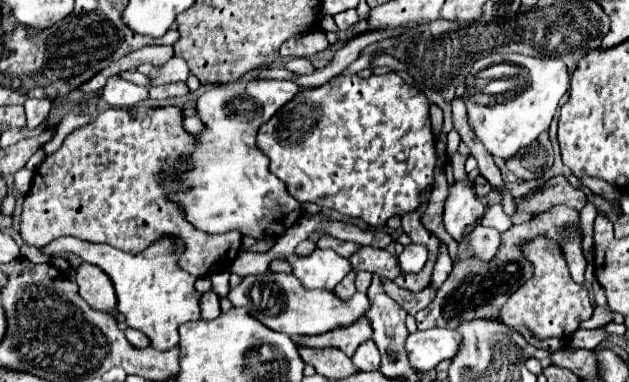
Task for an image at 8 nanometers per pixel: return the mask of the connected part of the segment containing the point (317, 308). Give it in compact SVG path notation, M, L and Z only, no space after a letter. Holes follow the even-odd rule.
M287 273L249 275L243 279L243 283L239 287L229 291L227 299L233 303L233 307L245 307L255 319L265 323L269 329L287 333L287 335L321 335L321 333L333 331L337 327L349 327L351 323L361 319L371 307L367 293L355 293L351 299L343 301L333 291L305 289L295 275L287 275ZM273 285L279 285L285 293L287 305L283 311L277 311L275 297L271 297L271 301L265 301L265 289L271 289ZM253 287L261 287L261 289L253 289Z

